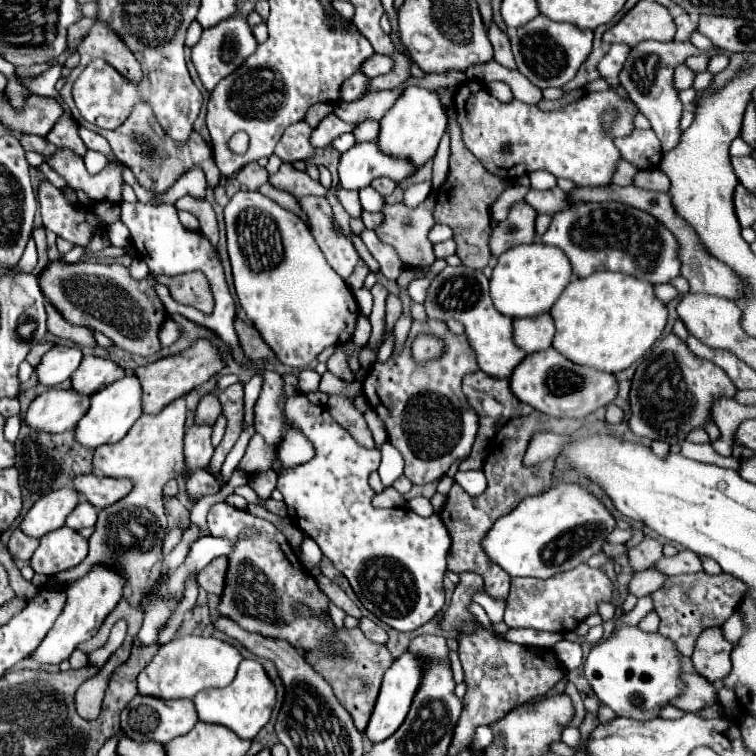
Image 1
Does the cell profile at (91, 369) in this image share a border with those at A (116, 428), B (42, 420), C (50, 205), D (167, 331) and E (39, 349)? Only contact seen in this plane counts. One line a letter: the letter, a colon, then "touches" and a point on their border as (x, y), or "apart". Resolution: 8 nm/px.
A: touches (107, 385)
B: touches (79, 393)
C: apart
D: apart
E: apart

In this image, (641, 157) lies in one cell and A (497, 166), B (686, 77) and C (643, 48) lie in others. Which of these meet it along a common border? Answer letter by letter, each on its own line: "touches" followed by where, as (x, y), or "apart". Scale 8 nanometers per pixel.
A: touches (616, 144)
B: apart
C: touches (658, 139)

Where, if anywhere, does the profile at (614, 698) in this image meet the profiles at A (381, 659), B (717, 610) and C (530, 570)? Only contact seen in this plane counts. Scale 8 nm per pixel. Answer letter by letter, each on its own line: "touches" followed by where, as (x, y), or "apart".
A: apart
B: touches (672, 641)
C: apart

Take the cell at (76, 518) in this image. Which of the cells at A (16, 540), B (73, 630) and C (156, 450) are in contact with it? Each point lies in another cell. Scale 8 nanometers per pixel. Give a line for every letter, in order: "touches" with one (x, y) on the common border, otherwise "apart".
A: apart
B: apart
C: touches (96, 518)

